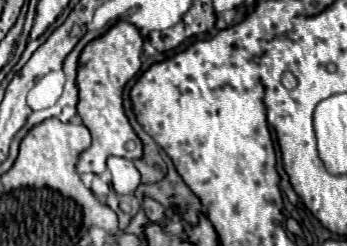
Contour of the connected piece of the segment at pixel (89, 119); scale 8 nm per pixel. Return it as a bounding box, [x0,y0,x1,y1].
[76,20,144,174]

